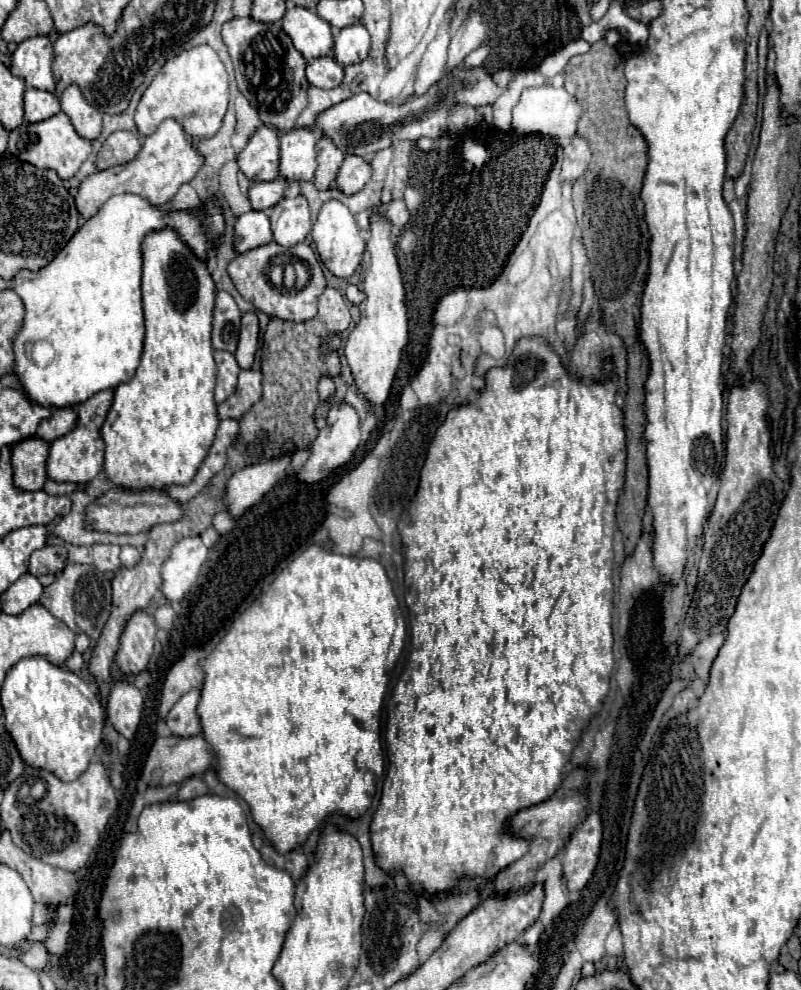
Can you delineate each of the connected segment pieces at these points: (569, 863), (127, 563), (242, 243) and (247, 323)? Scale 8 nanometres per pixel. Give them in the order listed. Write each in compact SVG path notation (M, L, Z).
M590 811L590 815L582 821L580 829L572 837L570 845L566 847L564 855L564 875L568 879L570 893L576 893L580 889L580 883L586 883L598 863L602 845L602 819L596 811Z
M130 545L122 547L120 559L122 559L122 565L124 565L124 567L134 567L134 565L140 561L140 557L142 557L142 553L140 553L136 547L130 547Z
M248 211L238 217L234 227L234 239L236 239L236 251L244 253L250 249L256 249L260 245L266 245L272 241L272 229L270 229L270 217L266 211Z
M244 313L242 315L242 329L240 329L240 341L236 349L236 361L242 369L250 369L254 365L254 355L258 349L258 317L256 313Z

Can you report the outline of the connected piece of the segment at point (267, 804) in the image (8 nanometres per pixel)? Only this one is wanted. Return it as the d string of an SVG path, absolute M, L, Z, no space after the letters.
M310 545L280 573L280 577L276 577L276 581L272 581L270 589L232 623L212 653L200 661L204 671L204 687L196 713L200 717L202 737L216 757L216 775L222 785L230 787L248 803L254 823L264 831L266 839L278 853L288 853L300 847L308 835L334 813L344 813L344 817L360 819L372 803L376 781L384 775L385 754L380 745L382 699L390 681L390 671L394 669L406 639L406 621L400 613L391 582L390 577L386 577L384 567L374 559L346 557L318 545Z

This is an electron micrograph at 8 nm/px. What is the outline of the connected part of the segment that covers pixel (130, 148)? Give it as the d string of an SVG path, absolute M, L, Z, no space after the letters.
M114 131L102 145L100 155L96 157L96 169L108 169L112 165L124 165L136 157L142 149L140 139L130 131Z

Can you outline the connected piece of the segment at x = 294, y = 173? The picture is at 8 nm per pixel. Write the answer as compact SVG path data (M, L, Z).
M298 127L280 137L280 175L288 181L312 181L316 171L318 135L308 127Z

